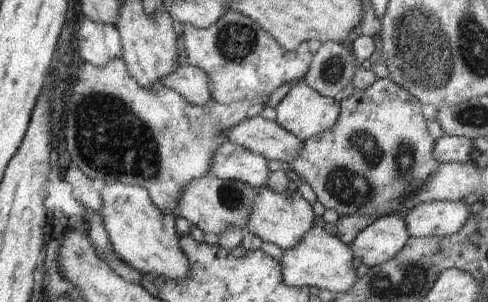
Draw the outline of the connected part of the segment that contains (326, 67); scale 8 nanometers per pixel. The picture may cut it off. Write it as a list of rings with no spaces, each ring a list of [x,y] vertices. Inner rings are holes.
[[[328,41],[320,45],[304,83],[322,96],[334,99],[354,79],[356,57],[351,47]]]

